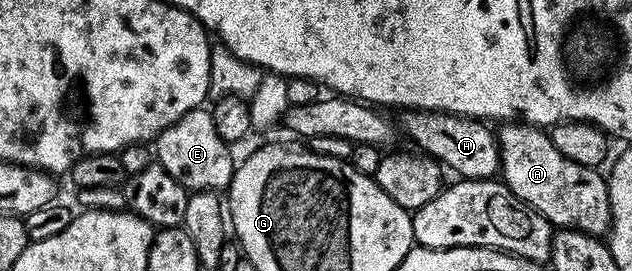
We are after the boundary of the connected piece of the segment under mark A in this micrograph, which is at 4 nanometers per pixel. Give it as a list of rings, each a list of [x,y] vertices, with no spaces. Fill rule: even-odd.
[[[507,123],[500,129],[503,130],[498,130],[497,140],[501,150],[501,177],[506,185],[508,185],[525,204],[531,205],[546,221],[551,222],[552,226],[558,227],[559,229],[580,229],[583,233],[592,235],[603,235],[608,232],[611,223],[611,200],[609,199],[609,191],[607,190],[608,178],[604,176],[604,174],[602,177],[602,172],[600,172],[599,169],[590,169],[581,163],[573,163],[573,159],[565,159],[565,155],[561,155],[561,151],[557,151],[557,147],[553,147],[553,139],[551,138],[550,132],[544,131],[542,128],[526,123]]]

